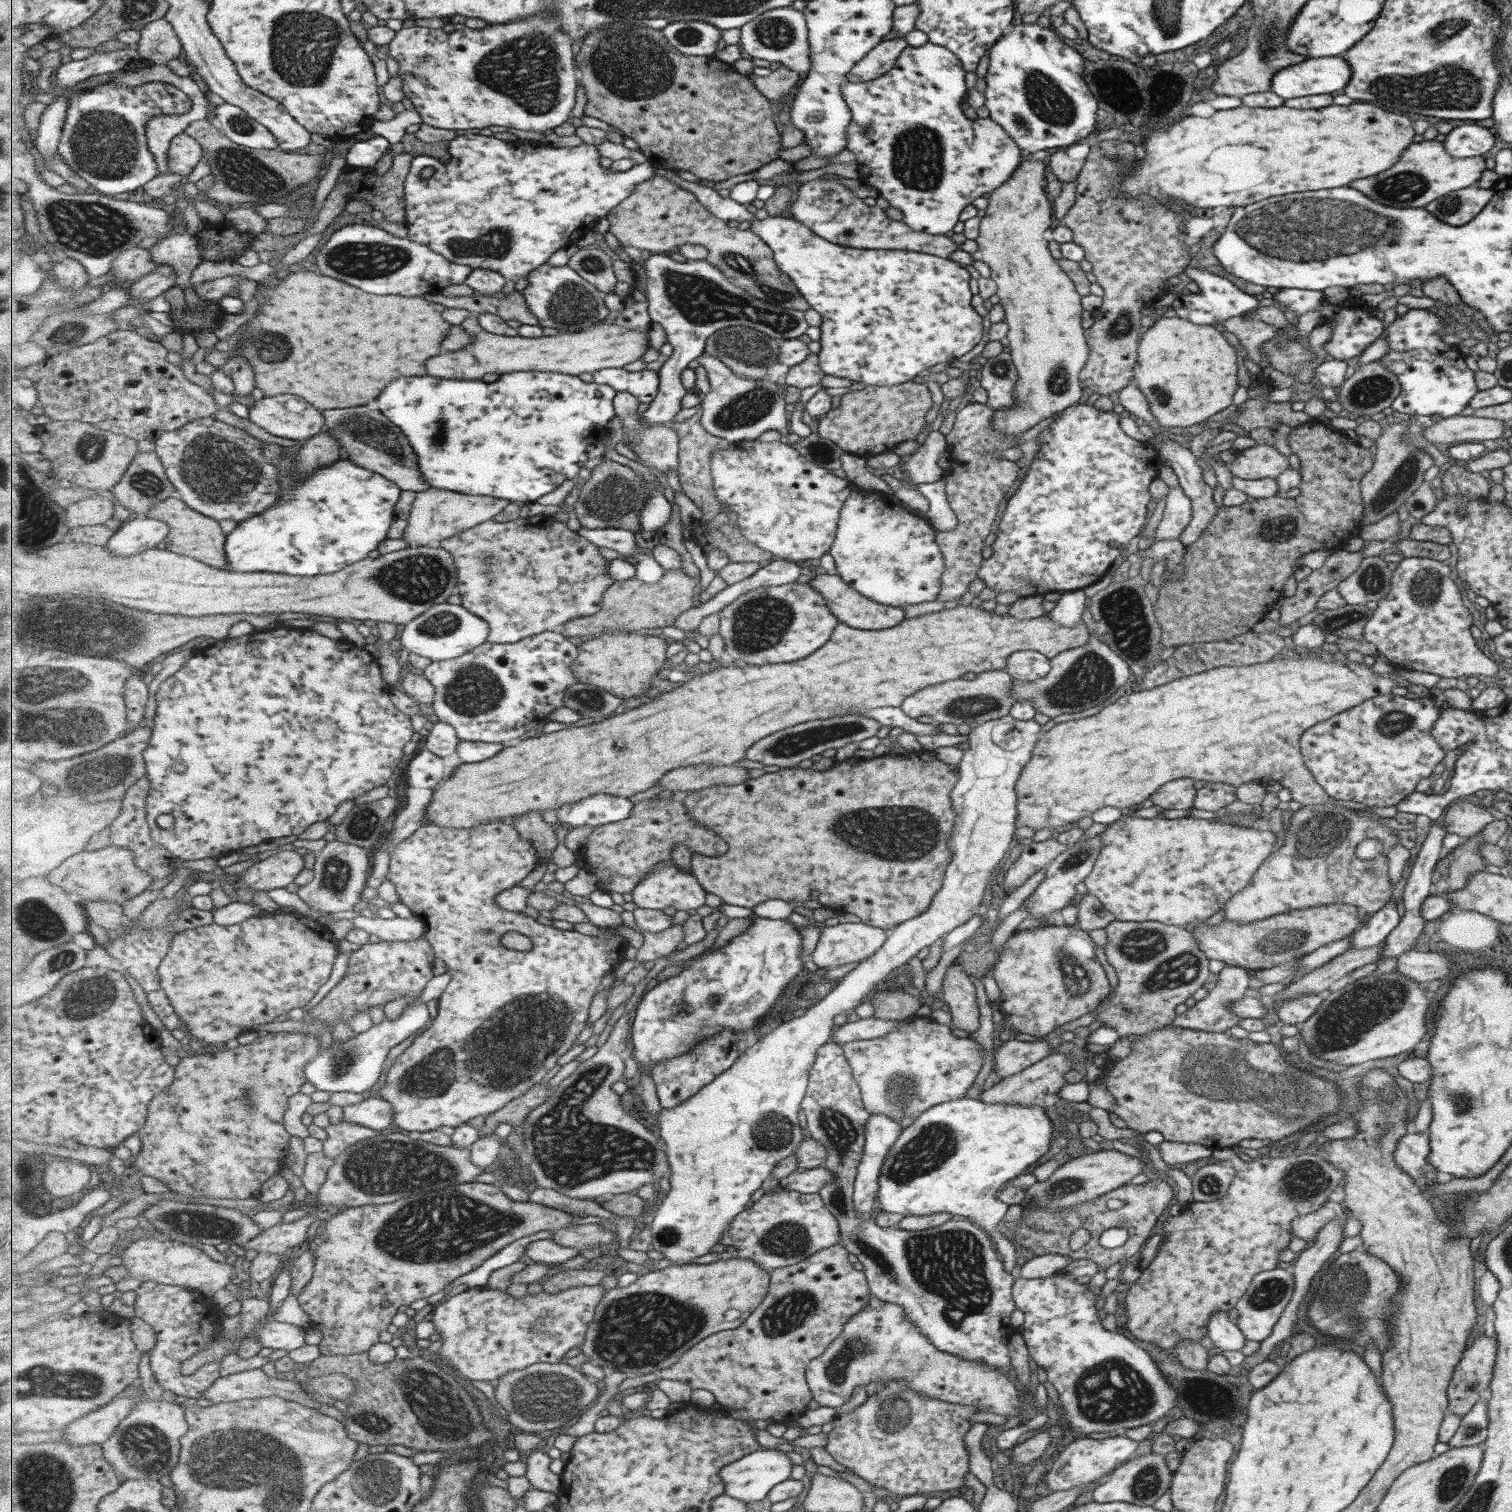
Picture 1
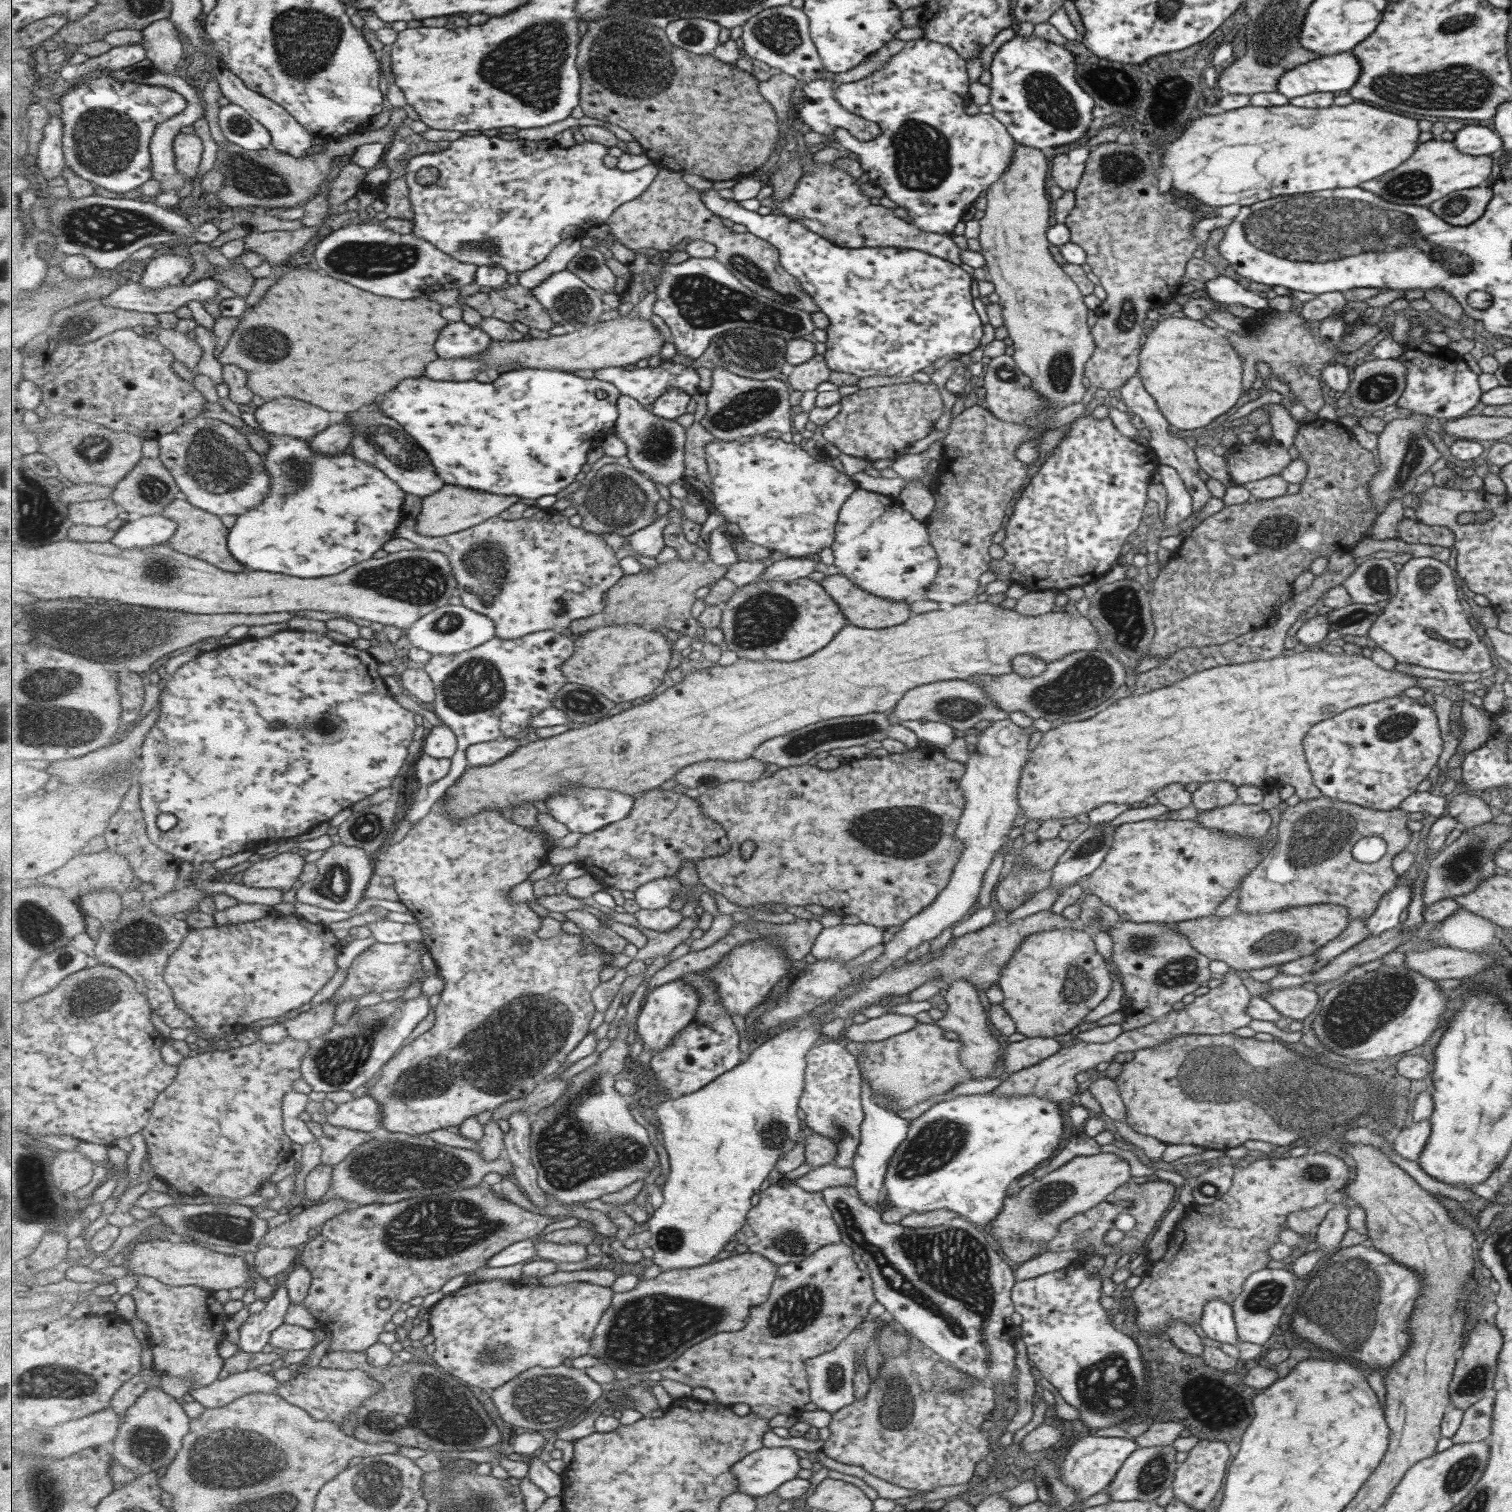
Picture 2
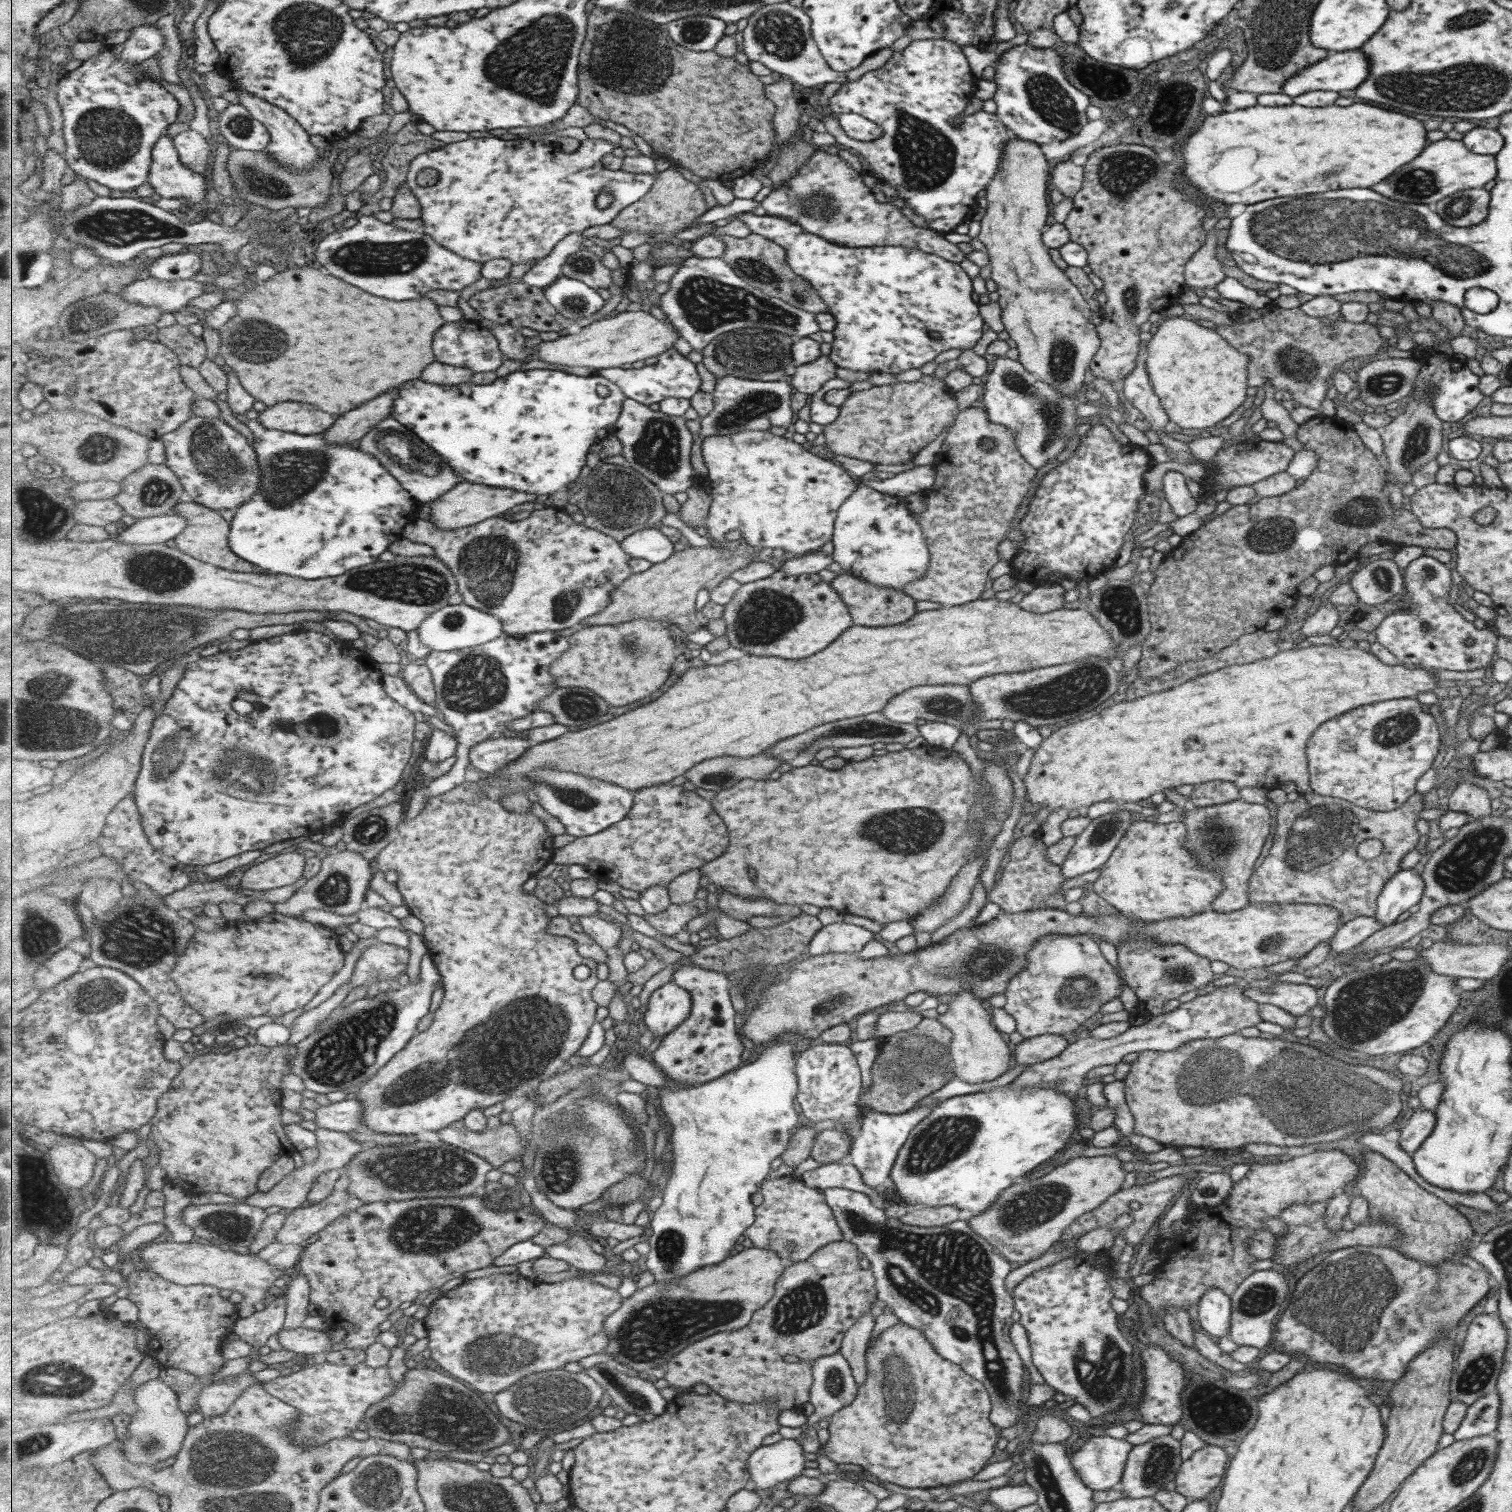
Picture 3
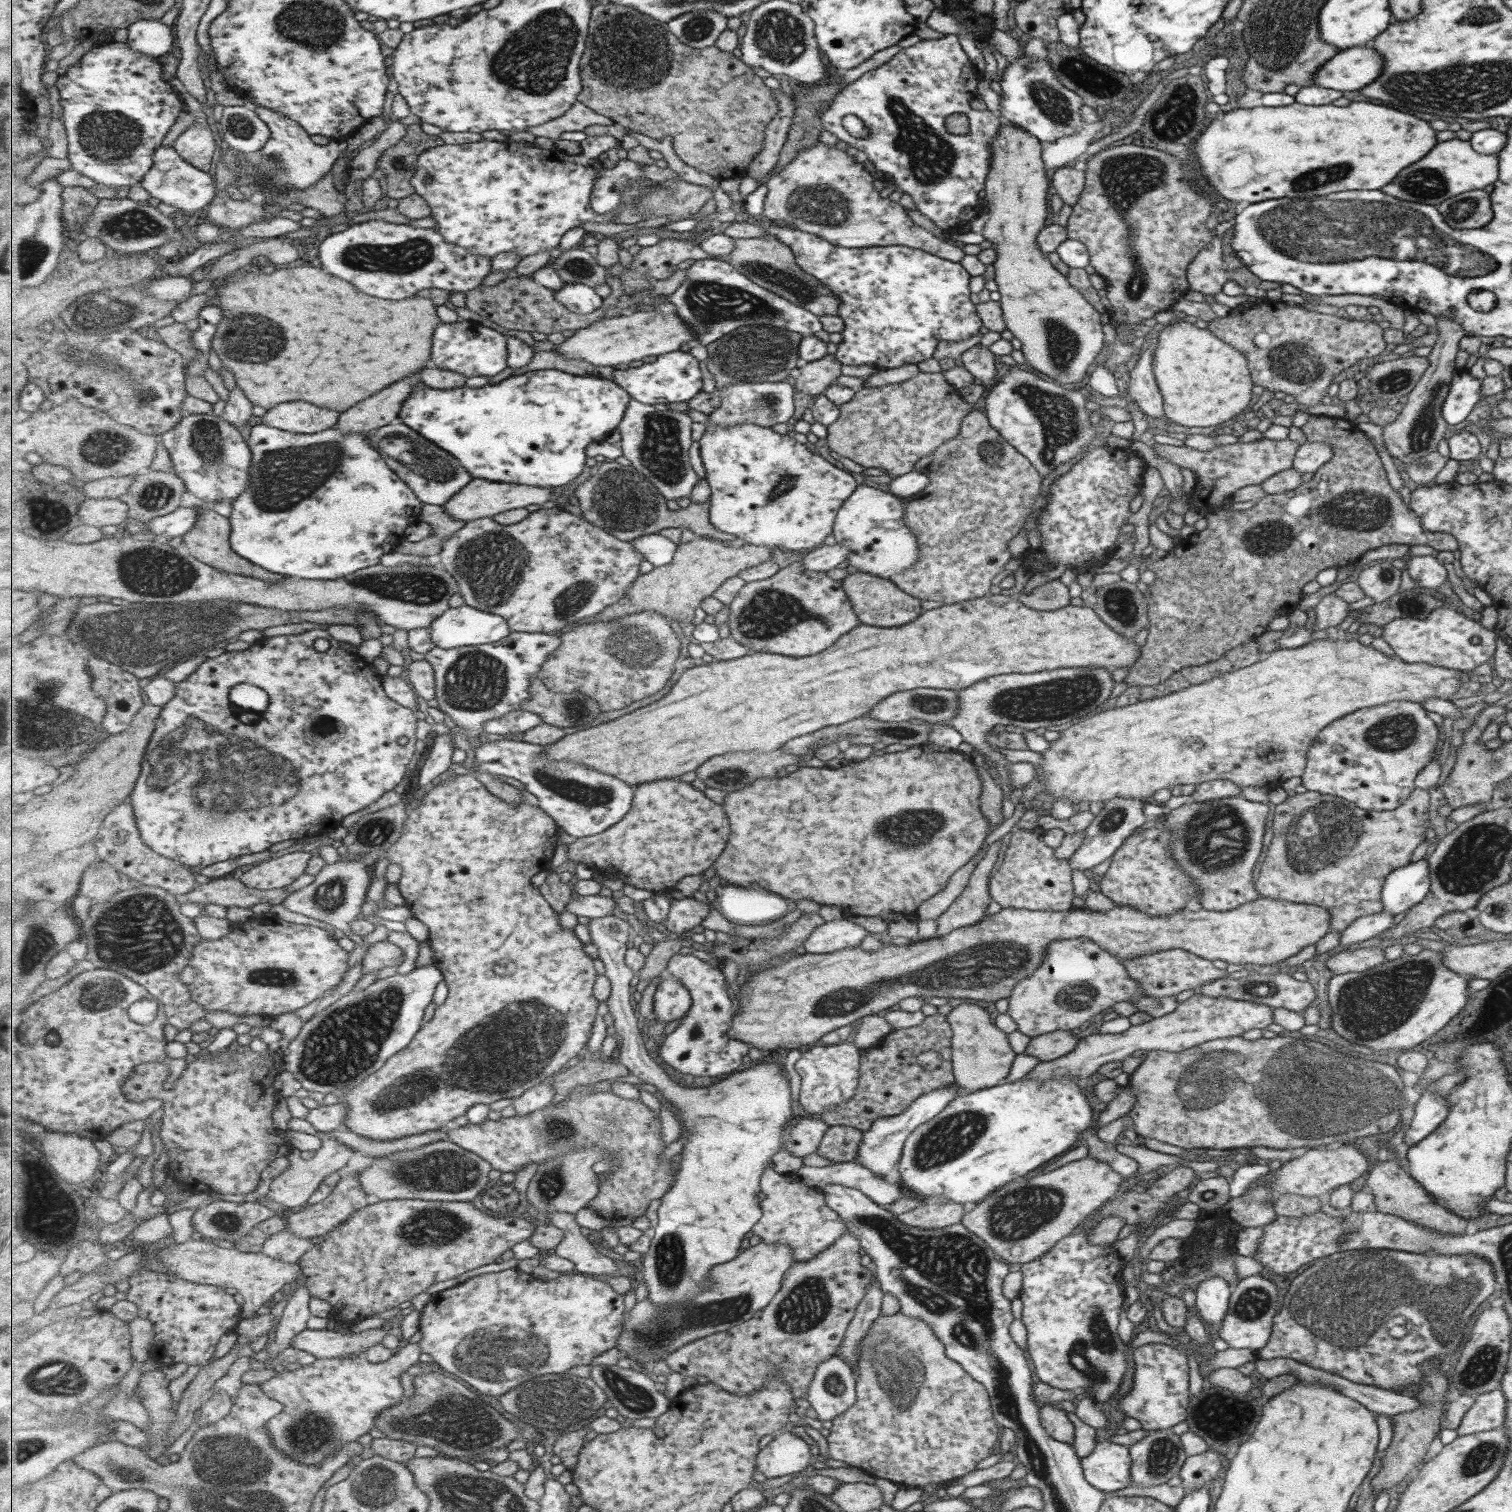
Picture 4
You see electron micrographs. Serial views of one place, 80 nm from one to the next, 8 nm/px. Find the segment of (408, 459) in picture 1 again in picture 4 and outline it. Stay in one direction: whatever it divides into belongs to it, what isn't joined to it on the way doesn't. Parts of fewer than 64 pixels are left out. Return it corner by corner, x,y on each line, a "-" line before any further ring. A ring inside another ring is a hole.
395,420
378,428
371,437
371,443
424,504
445,506
475,479
456,456
437,446
432,440
427,440
404,422
399,424

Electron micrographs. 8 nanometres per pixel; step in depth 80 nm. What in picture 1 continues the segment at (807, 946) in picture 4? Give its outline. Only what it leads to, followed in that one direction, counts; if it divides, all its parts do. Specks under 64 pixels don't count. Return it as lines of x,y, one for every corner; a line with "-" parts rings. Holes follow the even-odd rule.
857,923
825,925
809,955
819,969
833,969
871,956
887,937
887,931

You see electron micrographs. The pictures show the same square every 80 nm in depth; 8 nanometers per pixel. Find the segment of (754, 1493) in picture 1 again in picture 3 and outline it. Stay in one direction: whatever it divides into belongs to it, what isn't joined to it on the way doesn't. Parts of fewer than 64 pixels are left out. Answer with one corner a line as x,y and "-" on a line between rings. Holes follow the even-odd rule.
782,1437
775,1444
763,1446
749,1458
747,1471
751,1475
749,1489
754,1491
769,1490
780,1482
799,1477
803,1466
801,1444
793,1439

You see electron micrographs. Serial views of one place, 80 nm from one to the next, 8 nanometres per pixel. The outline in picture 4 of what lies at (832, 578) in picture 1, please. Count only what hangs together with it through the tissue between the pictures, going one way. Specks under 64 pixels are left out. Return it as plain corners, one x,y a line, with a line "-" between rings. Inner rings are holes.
856,573
847,575
840,580
841,588
847,595
852,611
860,625
871,625
880,628
892,628
907,624
921,614
920,599
909,596
897,588
890,579
879,578
872,574

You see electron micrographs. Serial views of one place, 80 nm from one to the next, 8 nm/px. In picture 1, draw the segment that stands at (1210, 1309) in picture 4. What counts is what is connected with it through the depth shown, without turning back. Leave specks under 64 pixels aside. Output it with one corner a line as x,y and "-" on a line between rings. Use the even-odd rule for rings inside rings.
1214,1310
1207,1323
1207,1334
1212,1344
1219,1350
1240,1351
1245,1338
1235,1322
1226,1317
1227,1311

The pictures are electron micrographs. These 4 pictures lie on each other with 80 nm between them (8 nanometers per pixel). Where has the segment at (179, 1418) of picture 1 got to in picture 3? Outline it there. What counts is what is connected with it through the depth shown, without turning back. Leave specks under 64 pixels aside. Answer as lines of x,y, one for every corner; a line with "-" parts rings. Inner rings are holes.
158,1378
140,1384
133,1393
139,1413
130,1417
128,1439
122,1442
125,1457
131,1463
151,1465
151,1467
164,1462
167,1458
176,1458
183,1449
183,1442
190,1429
187,1415
176,1403
177,1394

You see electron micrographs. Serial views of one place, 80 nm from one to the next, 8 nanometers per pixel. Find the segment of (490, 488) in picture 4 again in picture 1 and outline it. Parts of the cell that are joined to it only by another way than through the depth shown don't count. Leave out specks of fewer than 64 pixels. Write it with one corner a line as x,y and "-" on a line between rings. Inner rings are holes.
431,488
417,493
417,498
411,507
411,518
407,526
404,540
410,547
436,547
441,542
451,539
471,528
478,527
493,516
497,516
510,502
495,497
480,495
465,495
453,490

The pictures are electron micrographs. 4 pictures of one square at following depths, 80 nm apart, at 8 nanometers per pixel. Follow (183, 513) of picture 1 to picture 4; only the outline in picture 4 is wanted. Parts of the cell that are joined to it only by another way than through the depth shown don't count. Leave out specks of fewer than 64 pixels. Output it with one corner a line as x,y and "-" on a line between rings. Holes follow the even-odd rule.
206,505
201,509
197,523
199,524
193,530
183,536
183,542
190,555
194,558
201,560
201,563
212,565
214,568
229,574
255,577
268,583
280,583
283,576
277,576
275,572
270,572
237,554
236,550
232,547
232,525
230,518
225,518
225,516
213,512
213,509

